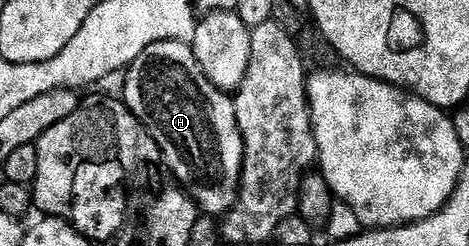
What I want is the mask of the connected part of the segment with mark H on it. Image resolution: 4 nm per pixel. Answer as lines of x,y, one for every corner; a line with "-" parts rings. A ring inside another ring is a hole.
184,40
156,42
125,69
124,103
162,151
169,175
188,193
203,213
221,218
238,203
238,183
242,177
242,135
236,122
234,101
205,76
194,57
191,45

